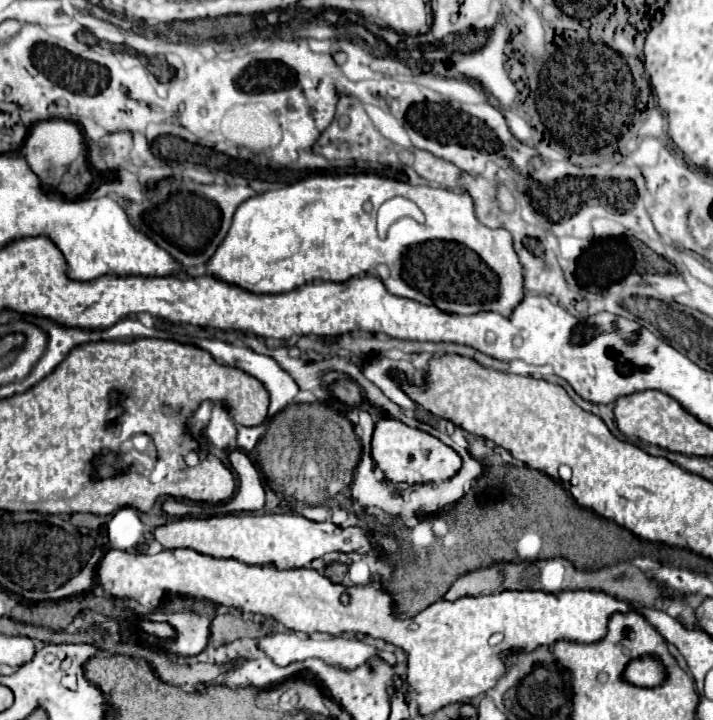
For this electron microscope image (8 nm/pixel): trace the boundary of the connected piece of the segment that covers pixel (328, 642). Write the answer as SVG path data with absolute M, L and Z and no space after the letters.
M276 633L276 635L270 635L266 639L260 641L258 649L262 649L276 665L280 667L286 667L294 661L304 661L304 659L310 659L310 657L318 657L322 659L326 665L332 665L332 667L340 667L344 671L352 671L360 665L364 665L370 657L376 655L376 649L370 645L370 643L362 643L354 637L304 637L300 633Z

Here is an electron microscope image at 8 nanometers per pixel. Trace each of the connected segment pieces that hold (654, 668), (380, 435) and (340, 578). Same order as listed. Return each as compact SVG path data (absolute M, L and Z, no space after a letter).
M644 655L644 657L638 657L638 659L632 659L624 673L622 673L622 679L630 685L636 685L636 687L658 687L666 681L666 669L664 665L660 663L658 657L654 655Z
M382 415L376 421L374 435L372 435L372 459L374 465L384 471L384 481L396 483L436 483L454 477L462 467L462 457L440 439L432 437L426 431L408 427L406 423L392 419L390 415Z
M328 565L322 571L322 575L326 575L332 583L344 583L344 571L346 571L344 565Z

